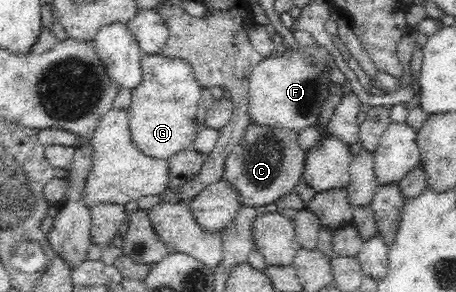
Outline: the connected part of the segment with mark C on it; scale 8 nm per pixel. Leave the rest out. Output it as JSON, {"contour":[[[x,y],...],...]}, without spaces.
{"contour":[[[252,120],[248,123],[240,144],[232,149],[224,164],[224,180],[238,189],[243,205],[259,207],[273,203],[294,192],[303,181],[307,150],[300,147],[298,135],[298,131],[288,128],[264,126]]]}

